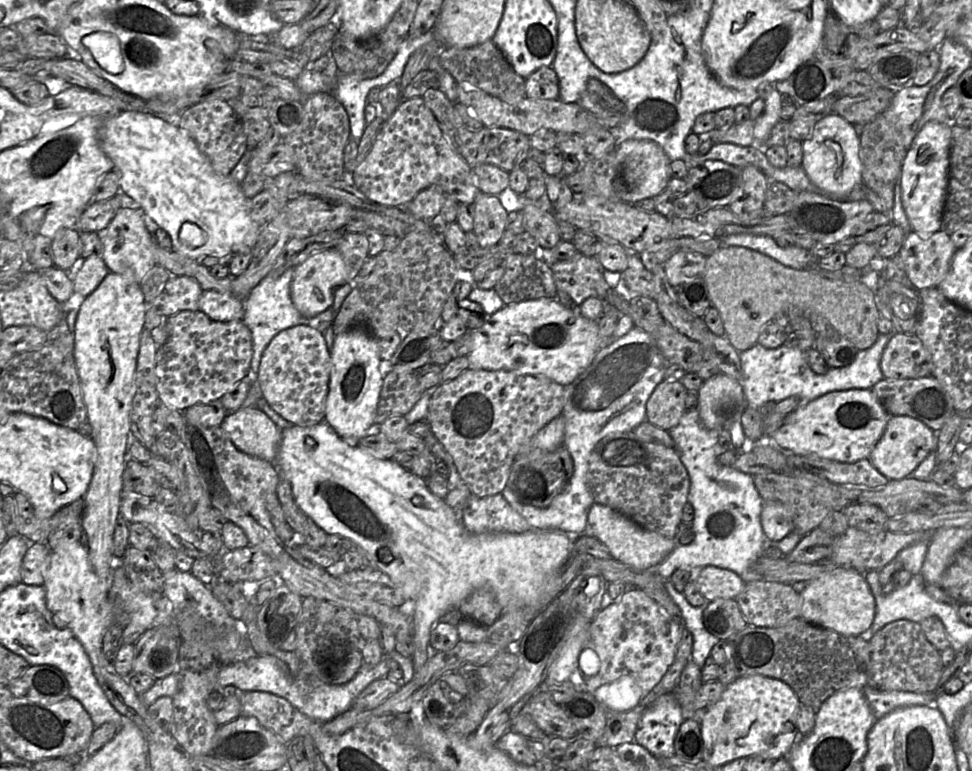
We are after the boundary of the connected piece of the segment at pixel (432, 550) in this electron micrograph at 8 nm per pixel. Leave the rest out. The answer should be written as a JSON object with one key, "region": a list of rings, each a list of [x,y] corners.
{"region":[[[324,421],[313,426],[291,425],[283,429],[275,466],[290,482],[295,503],[317,526],[323,529],[327,534],[346,537],[360,546],[367,553],[371,565],[387,574],[393,582],[403,589],[406,598],[415,603],[415,610],[412,615],[412,635],[415,645],[412,662],[415,672],[423,667],[432,654],[430,637],[434,626],[451,610],[457,610],[459,605],[476,589],[482,587],[490,588],[494,592],[498,603],[502,606],[503,611],[520,607],[540,607],[541,610],[565,589],[562,580],[562,570],[573,552],[573,539],[568,534],[560,530],[535,529],[530,529],[521,533],[471,533],[462,524],[460,512],[449,507],[444,499],[435,496],[427,488],[423,479],[416,476],[410,470],[400,466],[392,459],[376,458],[360,446],[352,446],[346,443],[328,424],[325,424]]]}

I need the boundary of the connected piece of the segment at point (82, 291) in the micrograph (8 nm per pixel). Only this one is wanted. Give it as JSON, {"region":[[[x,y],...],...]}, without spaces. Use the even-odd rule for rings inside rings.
{"region":[[[90,256],[81,260],[78,267],[73,266],[68,273],[73,281],[74,293],[85,298],[108,275],[109,269],[101,256]]]}

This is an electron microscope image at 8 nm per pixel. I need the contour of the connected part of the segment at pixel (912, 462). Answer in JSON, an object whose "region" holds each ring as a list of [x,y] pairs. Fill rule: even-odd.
{"region":[[[890,416],[885,431],[873,448],[869,460],[874,467],[889,480],[902,480],[911,477],[918,465],[931,453],[935,452],[938,436],[935,432],[921,421],[907,416]]]}

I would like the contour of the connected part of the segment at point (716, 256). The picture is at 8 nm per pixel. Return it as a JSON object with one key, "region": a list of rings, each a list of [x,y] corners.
{"region":[[[721,246],[708,256],[703,277],[711,305],[721,316],[725,337],[738,352],[755,345],[762,329],[778,313],[787,314],[789,307],[819,313],[859,351],[870,348],[878,339],[875,295],[862,281],[831,280],[815,269],[796,270],[760,252],[739,246]]]}

